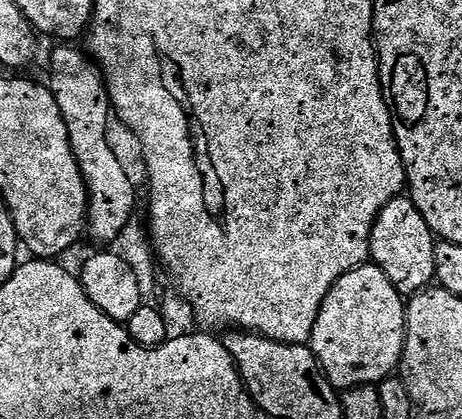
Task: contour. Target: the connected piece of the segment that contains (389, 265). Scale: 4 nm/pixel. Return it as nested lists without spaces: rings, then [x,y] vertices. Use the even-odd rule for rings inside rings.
[[[401,195],[390,199],[378,215],[370,235],[370,261],[377,265],[394,283],[402,295],[420,293],[435,282],[434,251],[438,238],[422,219],[422,211],[412,201],[411,196]]]

